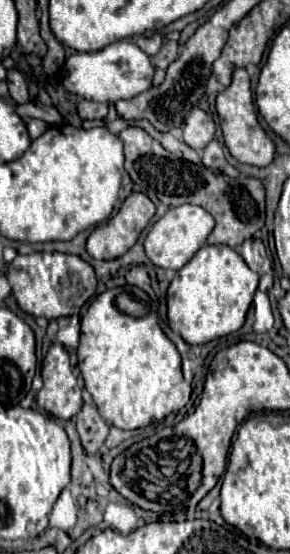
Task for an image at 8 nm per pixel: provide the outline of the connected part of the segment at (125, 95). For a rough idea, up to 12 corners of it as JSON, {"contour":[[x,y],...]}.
{"contour":[[135,43],[73,53],[69,93],[115,103],[147,91],[155,67]]}

